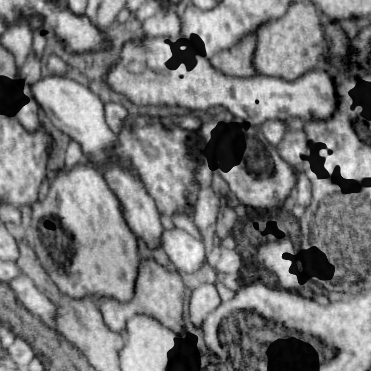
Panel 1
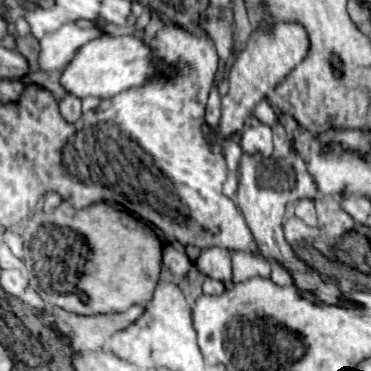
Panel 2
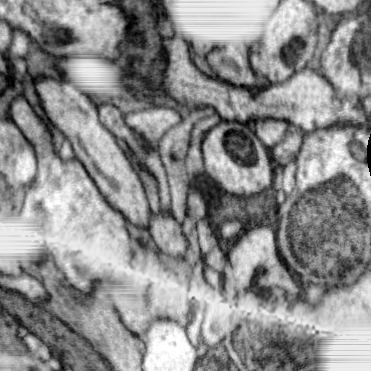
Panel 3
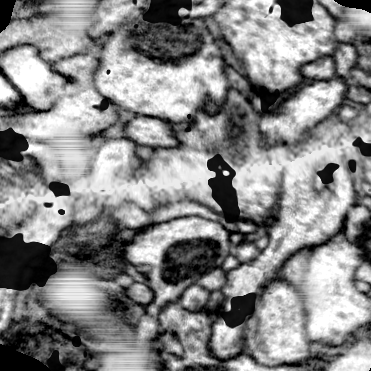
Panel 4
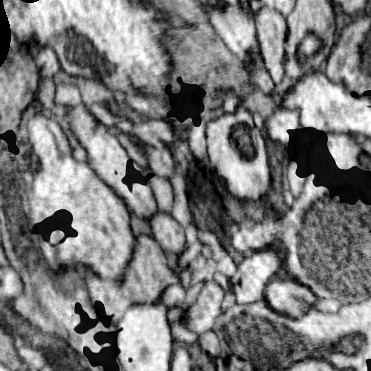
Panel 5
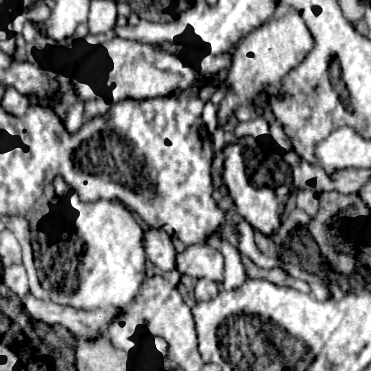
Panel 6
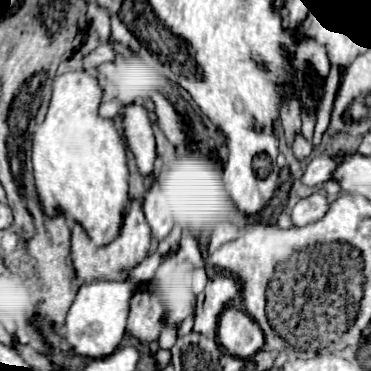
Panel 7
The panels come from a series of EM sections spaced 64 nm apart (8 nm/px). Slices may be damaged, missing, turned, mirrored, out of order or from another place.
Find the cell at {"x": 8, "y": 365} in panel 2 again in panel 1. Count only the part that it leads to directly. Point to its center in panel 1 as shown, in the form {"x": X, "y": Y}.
{"x": 21, "y": 351}

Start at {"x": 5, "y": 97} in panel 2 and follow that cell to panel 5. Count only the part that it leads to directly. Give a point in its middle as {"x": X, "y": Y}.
{"x": 83, "y": 222}

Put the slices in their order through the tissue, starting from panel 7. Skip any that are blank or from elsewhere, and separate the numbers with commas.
7, 5, 3, 1, 4, 6, 2

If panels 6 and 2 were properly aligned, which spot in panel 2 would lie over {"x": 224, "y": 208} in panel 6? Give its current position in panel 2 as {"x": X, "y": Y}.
{"x": 230, "y": 207}

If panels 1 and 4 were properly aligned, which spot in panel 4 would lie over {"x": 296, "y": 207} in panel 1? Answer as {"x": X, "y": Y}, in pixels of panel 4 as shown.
{"x": 133, "y": 280}

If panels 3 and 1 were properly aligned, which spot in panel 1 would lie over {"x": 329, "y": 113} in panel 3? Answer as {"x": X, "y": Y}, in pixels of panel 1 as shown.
{"x": 343, "y": 109}

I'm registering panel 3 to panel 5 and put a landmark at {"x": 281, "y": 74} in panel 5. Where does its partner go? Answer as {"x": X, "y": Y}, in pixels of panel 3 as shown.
{"x": 269, "y": 78}

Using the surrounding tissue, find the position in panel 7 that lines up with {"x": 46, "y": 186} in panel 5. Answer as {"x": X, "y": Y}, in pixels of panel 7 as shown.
{"x": 52, "y": 141}

